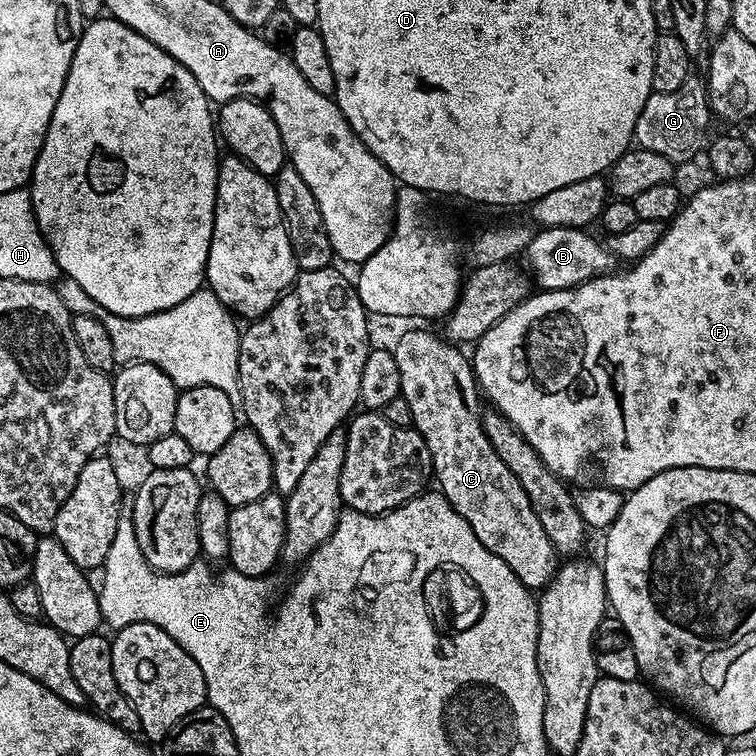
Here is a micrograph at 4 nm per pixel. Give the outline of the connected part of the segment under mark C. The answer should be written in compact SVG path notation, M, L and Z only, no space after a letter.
M412 328L402 333L391 351L398 362L400 396L410 404L413 415L411 427L422 434L426 450L430 450L434 480L440 483L437 484L439 491L444 493L450 506L454 506L454 510L466 518L470 530L474 530L478 542L482 542L486 550L498 554L498 558L502 558L502 562L514 570L514 574L529 590L542 590L556 575L558 553L550 538L546 538L546 530L542 530L542 522L538 522L538 514L534 514L534 506L530 506L526 490L522 490L518 478L510 474L510 466L498 458L494 446L490 446L486 438L480 424L481 413L476 412L478 385L469 357L463 356L460 353L463 351L443 335L435 336L424 328Z

